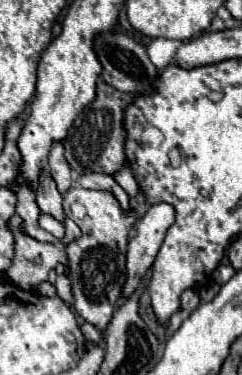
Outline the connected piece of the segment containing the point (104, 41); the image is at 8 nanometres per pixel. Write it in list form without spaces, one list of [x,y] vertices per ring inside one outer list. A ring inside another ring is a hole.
[[[104,33],[104,35],[98,35],[96,41],[94,41],[94,47],[96,47],[96,53],[98,53],[98,59],[104,67],[102,71],[102,79],[116,87],[118,91],[124,91],[124,93],[132,93],[132,95],[152,95],[156,93],[156,79],[158,79],[158,69],[152,65],[152,61],[148,59],[146,55],[146,49],[142,45],[138,45],[132,37],[128,35],[122,35],[122,33]]]

